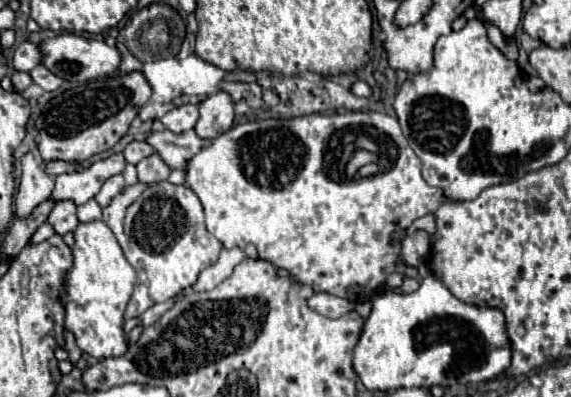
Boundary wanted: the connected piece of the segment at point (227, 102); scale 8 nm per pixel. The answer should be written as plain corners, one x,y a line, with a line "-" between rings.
217,92
199,102
199,120
195,124
195,132
201,138
213,140
219,134
227,132
233,126
233,100
227,92

